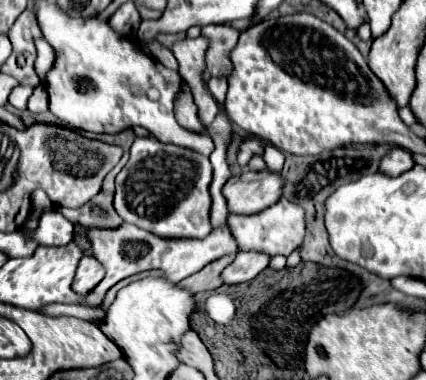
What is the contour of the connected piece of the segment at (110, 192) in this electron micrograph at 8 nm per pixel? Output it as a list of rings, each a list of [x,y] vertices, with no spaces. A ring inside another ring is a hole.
[[[128,152],[122,156],[120,164],[116,168],[112,168],[112,172],[108,172],[108,176],[104,178],[102,190],[92,200],[88,200],[86,206],[80,206],[78,210],[54,206],[54,210],[60,212],[62,216],[66,216],[70,222],[84,220],[86,226],[98,226],[98,228],[116,228],[116,226],[120,226],[122,218],[112,208],[112,196],[114,196],[114,178],[122,170],[126,160],[128,160]]]

